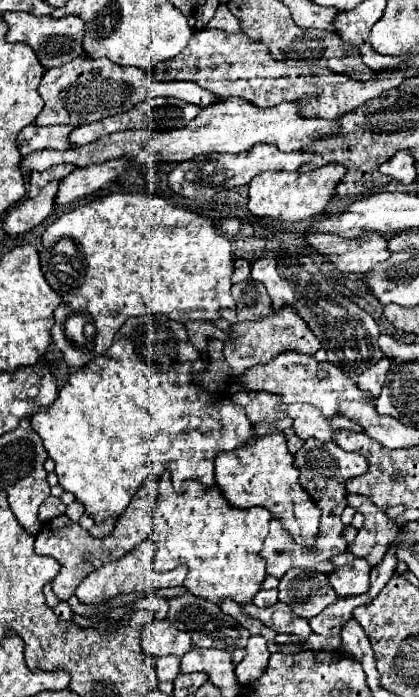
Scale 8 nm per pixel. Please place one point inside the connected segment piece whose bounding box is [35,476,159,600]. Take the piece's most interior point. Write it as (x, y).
(79, 553)

